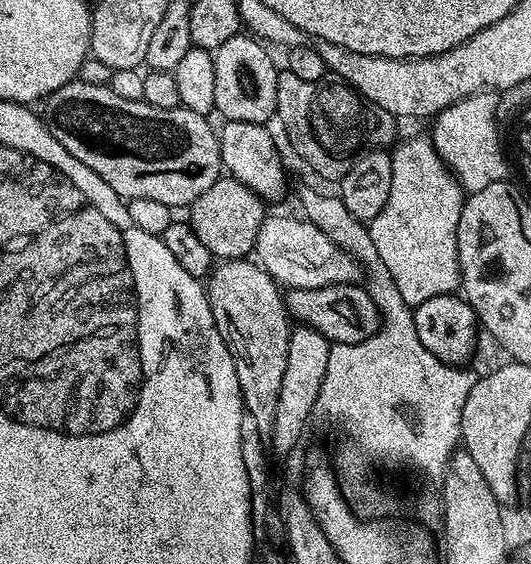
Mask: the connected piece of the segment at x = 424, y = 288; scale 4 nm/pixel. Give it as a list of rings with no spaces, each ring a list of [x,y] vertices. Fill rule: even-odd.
[[[430,135],[411,136],[397,144],[391,152],[392,181],[389,198],[381,208],[381,213],[368,223],[368,228],[378,257],[393,278],[401,298],[414,308],[429,298],[454,293],[462,283],[457,254],[457,226],[460,225],[465,193],[451,169],[443,163],[432,146]]]

